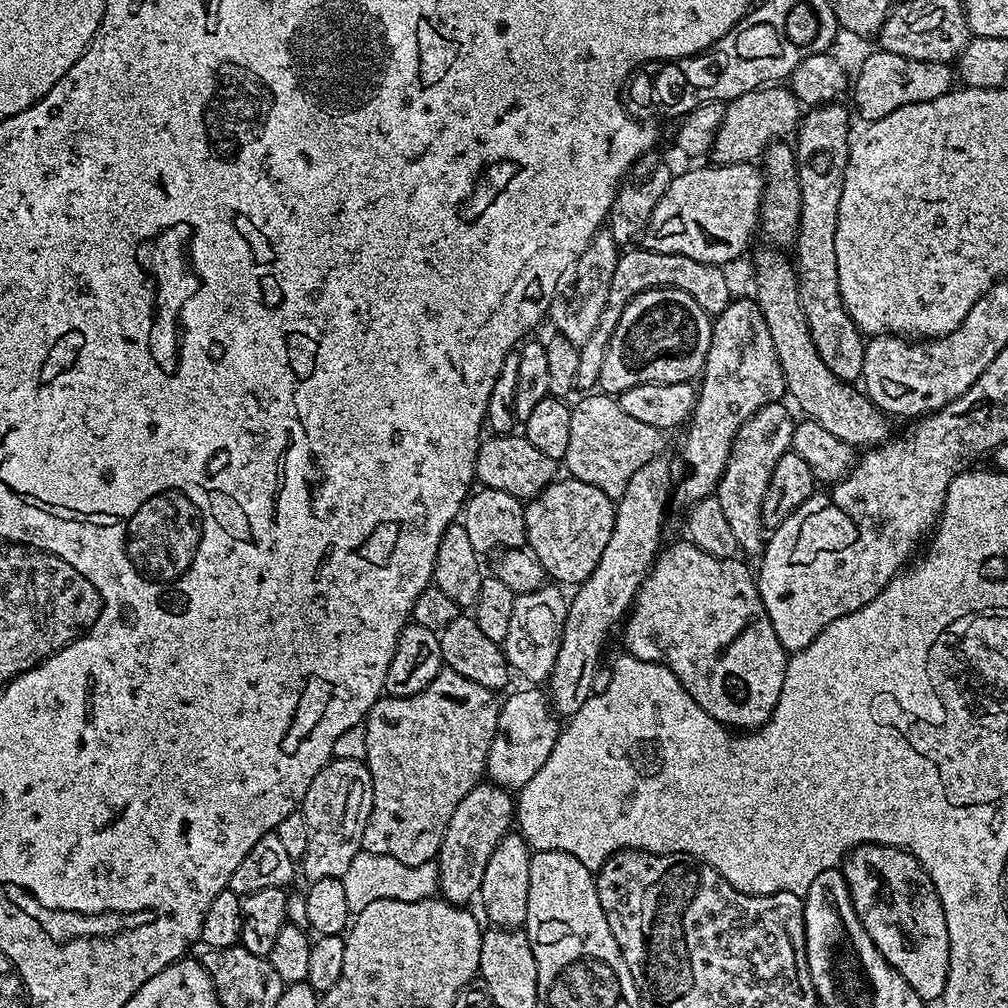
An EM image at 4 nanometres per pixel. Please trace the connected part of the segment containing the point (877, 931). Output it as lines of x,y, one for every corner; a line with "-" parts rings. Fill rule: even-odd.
859,844
844,857
842,871
848,883
854,910
882,958
886,958
886,962
890,962
890,966
894,966
894,970
898,970
898,974
906,978
920,1000
939,1001
948,981
950,934
946,930
946,914
942,910
942,902
924,867
912,857
912,853
892,848
889,844

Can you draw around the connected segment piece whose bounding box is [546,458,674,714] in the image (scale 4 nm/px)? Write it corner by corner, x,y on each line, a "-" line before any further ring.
664,459
646,462
646,466
636,470
634,478
626,482
626,490
615,501
616,521
610,542
606,542
606,550
602,550
602,558
598,558
598,566
594,566
590,578
579,584
573,591
576,593
571,593
558,658
554,658
554,670
550,670
546,681
546,695
557,713
571,714
584,705
586,691
580,683
583,680
588,684
595,682
596,671
600,668
600,647
616,619
631,609
636,592
661,547
664,511
670,508
674,487
672,464

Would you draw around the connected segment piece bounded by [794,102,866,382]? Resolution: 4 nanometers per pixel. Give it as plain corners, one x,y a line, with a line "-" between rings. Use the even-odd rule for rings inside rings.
833,102
809,107
794,133
796,165
800,171
800,225
794,245
794,269
800,286
800,305
822,362
826,362
838,378
856,382
864,375
866,340
844,308
838,290
838,264
834,258
838,202
842,198
850,147
848,112
842,105

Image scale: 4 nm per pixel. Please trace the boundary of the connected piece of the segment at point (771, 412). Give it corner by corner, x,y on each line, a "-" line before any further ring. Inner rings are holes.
777,402
762,406
738,430
729,451
725,470
715,488
714,495
722,502
726,523
734,533
737,549
741,553
745,552
743,553
745,557
756,558
764,551
766,529
760,517
762,494
766,494
774,462
778,462
778,458
782,458
782,454
789,451
792,446
792,435
796,424
785,404

